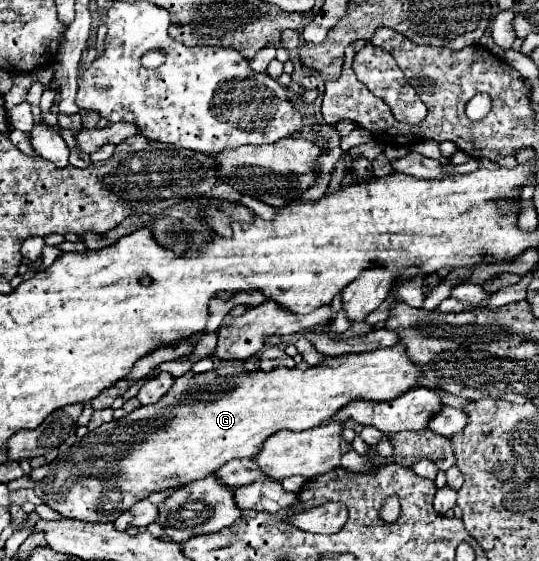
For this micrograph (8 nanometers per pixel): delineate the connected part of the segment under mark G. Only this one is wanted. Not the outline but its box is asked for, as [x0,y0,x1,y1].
[30,345,422,523]

